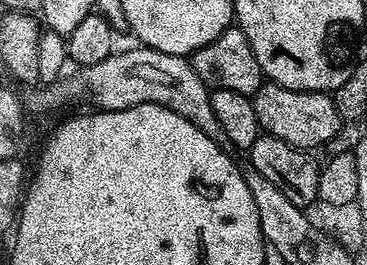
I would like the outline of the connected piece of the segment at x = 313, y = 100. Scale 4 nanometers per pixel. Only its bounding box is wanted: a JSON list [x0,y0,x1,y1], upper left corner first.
[253,82,338,148]

